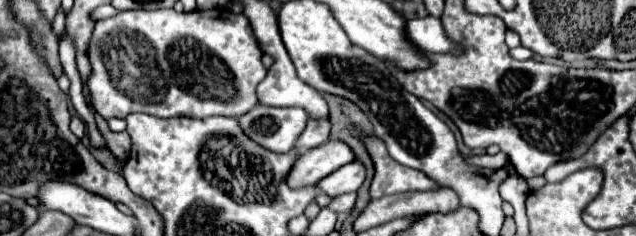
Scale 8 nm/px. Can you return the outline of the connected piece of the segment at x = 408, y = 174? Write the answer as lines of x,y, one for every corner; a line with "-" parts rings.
363,138
363,140
375,162
371,198
381,198
385,194
397,194
397,192
409,192
409,190
439,188
439,184
429,180
423,172
417,172
413,168
407,168
407,166
395,162
387,154
387,148
379,138

